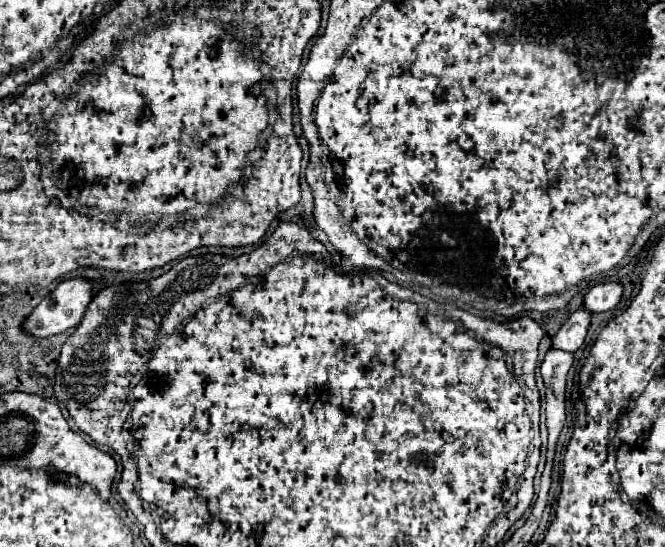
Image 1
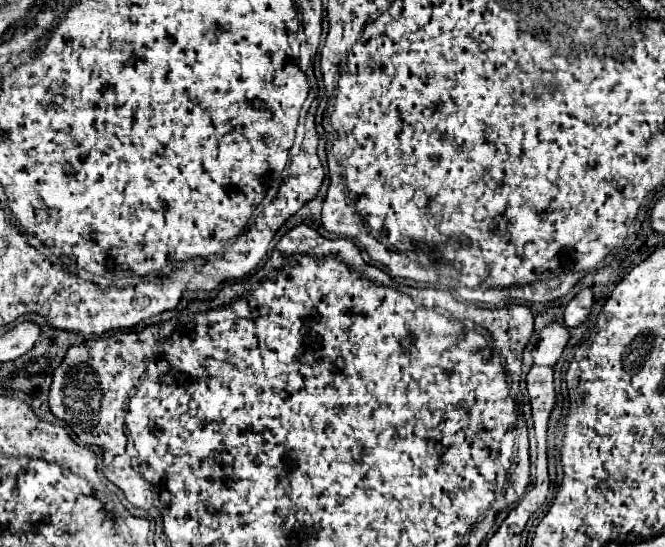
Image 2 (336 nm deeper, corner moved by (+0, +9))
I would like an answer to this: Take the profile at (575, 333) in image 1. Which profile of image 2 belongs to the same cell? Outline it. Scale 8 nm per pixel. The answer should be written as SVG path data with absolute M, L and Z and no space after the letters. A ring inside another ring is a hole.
M557 322L547 324L539 332L539 340L533 348L533 362L541 366L553 366L563 354L567 342L569 342L569 330L565 326Z

